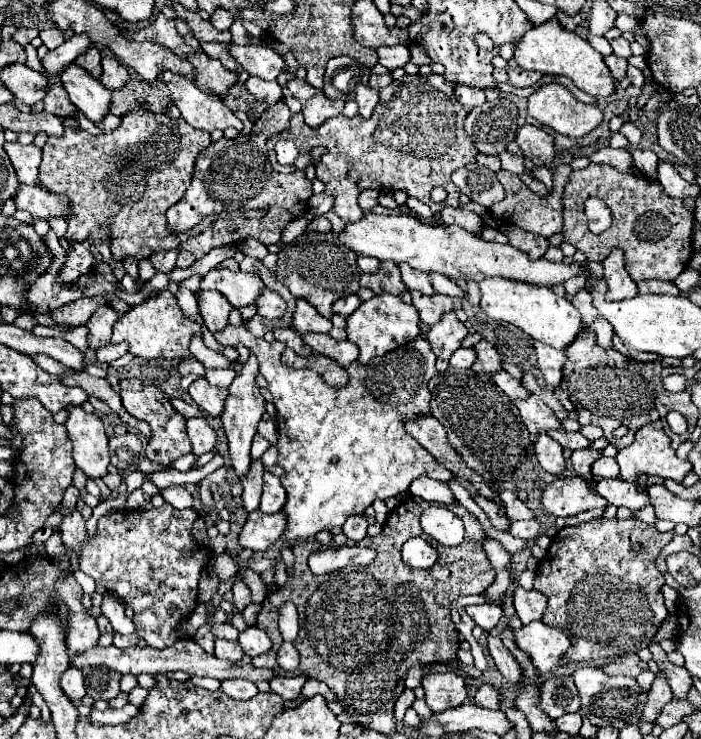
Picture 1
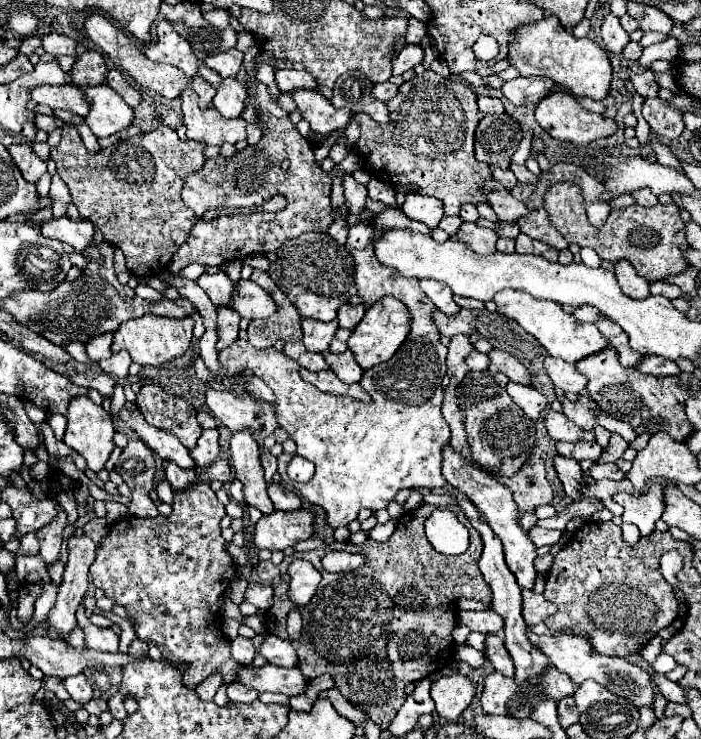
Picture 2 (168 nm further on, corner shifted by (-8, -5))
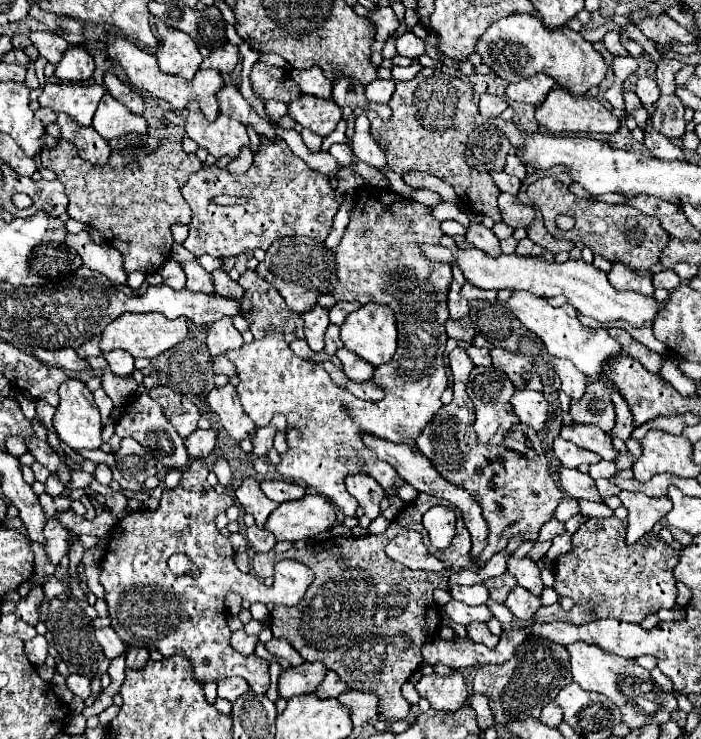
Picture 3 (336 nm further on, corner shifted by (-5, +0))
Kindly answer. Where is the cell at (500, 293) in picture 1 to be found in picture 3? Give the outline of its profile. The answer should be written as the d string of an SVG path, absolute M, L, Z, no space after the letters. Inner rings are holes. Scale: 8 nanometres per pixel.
M513 292L511 300L507 304L513 310L513 314L523 322L525 328L535 332L545 342L547 352L551 356L571 360L589 378L599 380L603 376L603 368L605 368L607 360L619 356L619 352L621 352L621 344L617 344L605 328L591 330L591 328L583 326L577 318L577 310L573 310L573 306L569 306L569 304L555 308L545 298L535 296L531 292Z

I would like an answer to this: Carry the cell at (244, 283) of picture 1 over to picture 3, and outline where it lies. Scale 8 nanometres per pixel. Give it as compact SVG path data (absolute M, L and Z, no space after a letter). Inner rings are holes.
M197 260L183 262L181 266L187 274L187 288L191 292L205 292L205 294L215 292L215 286L213 286L213 280L211 280L209 272L205 272L205 268Z

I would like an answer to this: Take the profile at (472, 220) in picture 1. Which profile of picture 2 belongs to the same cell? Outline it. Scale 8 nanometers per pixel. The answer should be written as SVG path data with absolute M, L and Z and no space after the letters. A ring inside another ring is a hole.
M462 223L456 237L464 243L468 243L468 247L472 247L476 253L482 255L490 255L496 251L496 233L492 229L484 229L476 223Z

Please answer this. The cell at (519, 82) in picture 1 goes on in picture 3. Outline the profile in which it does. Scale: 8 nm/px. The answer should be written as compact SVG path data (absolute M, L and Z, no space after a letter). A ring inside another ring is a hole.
M535 74L517 84L509 84L507 98L515 102L525 102L531 106L541 106L553 86L555 86L553 78L547 78L547 74Z

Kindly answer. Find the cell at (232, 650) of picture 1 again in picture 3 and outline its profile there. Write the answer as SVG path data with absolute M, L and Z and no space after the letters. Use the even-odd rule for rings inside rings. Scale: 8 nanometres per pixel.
M237 630L231 636L231 646L241 654L253 654L257 642L259 642L259 638L257 636L249 636L245 630Z

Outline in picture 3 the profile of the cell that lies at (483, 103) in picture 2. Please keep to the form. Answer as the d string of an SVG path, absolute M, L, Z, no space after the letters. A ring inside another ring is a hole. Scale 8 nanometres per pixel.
M483 94L483 96L481 96L479 112L481 112L481 116L483 116L485 120L499 116L505 108L507 108L505 98L499 98L499 96L493 96L493 94Z

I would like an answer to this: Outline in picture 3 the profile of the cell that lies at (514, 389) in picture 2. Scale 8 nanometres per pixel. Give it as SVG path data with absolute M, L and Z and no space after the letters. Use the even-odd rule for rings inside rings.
M517 390L511 398L511 406L517 418L529 424L535 432L541 432L545 428L545 422L549 420L549 404L541 392Z

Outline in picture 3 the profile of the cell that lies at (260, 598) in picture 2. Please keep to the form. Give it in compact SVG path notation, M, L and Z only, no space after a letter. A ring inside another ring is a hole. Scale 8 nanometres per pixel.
M193 460L185 472L183 482L171 490L165 490L161 496L161 506L157 510L139 510L131 512L125 518L121 518L111 532L111 540L107 546L107 554L101 564L101 586L105 588L105 600L109 608L111 628L121 636L121 640L127 646L133 648L147 648L147 650L159 650L163 656L173 654L185 654L193 664L193 674L199 682L219 682L221 678L229 676L241 676L249 682L251 690L255 694L265 694L269 690L269 662L249 654L243 656L237 650L231 648L229 638L231 630L225 620L225 600L230 593L239 594L243 600L251 604L261 602L275 605L297 606L301 602L305 590L313 582L313 572L295 560L285 559L278 562L274 570L274 583L271 587L265 586L261 580L257 580L251 574L243 574L235 562L233 562L233 548L229 538L221 536L221 532L215 528L215 516L225 512L229 506L235 504L235 498L227 494L217 494L215 488L207 482L209 468L203 460ZM171 554L187 554L187 558L193 564L193 572L187 572L185 576L177 576L169 570L167 560Z

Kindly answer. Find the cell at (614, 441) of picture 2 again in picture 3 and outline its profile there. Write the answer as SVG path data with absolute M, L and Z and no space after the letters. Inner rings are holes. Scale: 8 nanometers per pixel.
M613 388L611 392L611 398L613 398L613 404L615 404L615 412L617 412L617 424L615 428L611 430L611 436L617 436L621 440L627 440L633 432L633 414L629 410L629 404L625 402L623 394L619 394L617 388Z

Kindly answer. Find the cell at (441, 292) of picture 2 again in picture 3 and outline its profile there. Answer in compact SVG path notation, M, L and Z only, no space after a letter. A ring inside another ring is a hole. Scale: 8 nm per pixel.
M453 280L449 290L449 314L453 320L459 320L469 314L469 302L459 292L461 292L461 286Z

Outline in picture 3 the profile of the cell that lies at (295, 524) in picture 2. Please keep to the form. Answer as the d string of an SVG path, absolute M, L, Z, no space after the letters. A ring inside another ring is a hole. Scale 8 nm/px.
M307 494L299 500L291 500L291 502L283 502L279 504L279 508L269 516L267 524L265 524L265 530L273 532L277 540L291 540L291 542L297 542L297 540L303 540L303 538L313 538L321 532L327 532L333 524L335 524L335 506L325 498L325 496L319 496L319 494Z

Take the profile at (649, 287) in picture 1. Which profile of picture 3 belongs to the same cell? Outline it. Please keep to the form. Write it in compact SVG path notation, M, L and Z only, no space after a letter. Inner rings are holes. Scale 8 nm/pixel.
M661 270L659 274L653 276L653 286L655 288L665 288L665 290L675 290L681 284L681 278L673 270Z

